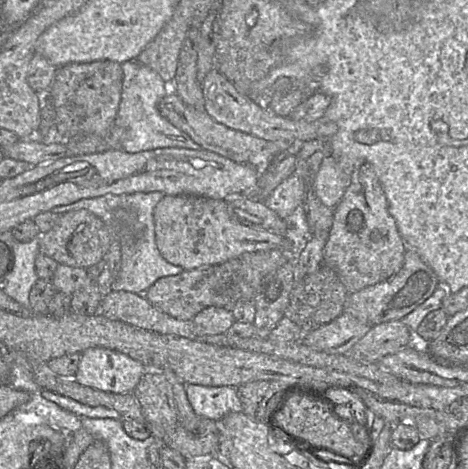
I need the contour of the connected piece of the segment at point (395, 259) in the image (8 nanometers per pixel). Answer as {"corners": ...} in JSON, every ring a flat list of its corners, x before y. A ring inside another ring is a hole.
{"corners":[[364,163,355,167,345,193,334,209,333,224,325,242,323,264,337,273,347,292,352,294,395,275,403,266,407,248,395,219,388,211,387,198,372,165]]}

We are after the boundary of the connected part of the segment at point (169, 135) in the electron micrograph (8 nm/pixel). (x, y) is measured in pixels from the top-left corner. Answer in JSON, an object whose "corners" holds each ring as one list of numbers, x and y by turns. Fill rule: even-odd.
{"corners":[[136,59,121,63,121,67,123,70,122,93,114,121,114,126,120,127,120,149,129,153,169,147,201,149,200,145,186,132,174,126,160,114,159,102,168,93,173,92,166,89,166,81,156,71]]}

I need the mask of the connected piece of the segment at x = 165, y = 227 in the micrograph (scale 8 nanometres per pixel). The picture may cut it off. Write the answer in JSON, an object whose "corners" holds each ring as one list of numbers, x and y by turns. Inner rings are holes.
{"corners":[[165,195,153,211,156,246,162,257,183,270,216,265,244,253,286,250,282,235,234,221,225,200,195,195]]}

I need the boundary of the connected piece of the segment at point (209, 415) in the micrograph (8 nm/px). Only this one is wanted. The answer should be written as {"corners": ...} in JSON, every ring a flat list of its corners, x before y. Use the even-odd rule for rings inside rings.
{"corners":[[186,384,185,392,194,412,200,418,221,420,232,412,242,412,242,404,233,386]]}

